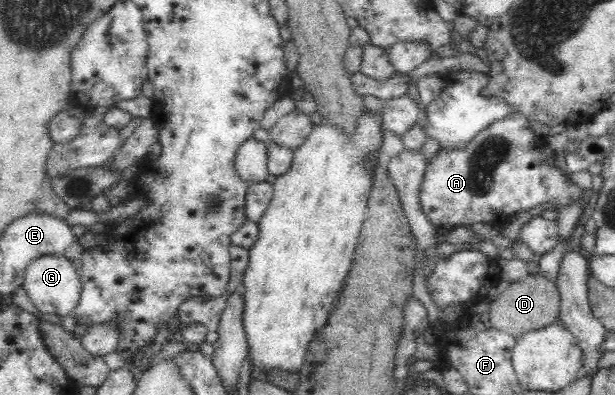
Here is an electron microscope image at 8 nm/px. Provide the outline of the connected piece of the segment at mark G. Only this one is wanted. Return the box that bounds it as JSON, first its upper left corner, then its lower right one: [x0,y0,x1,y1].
[22,255,82,317]

